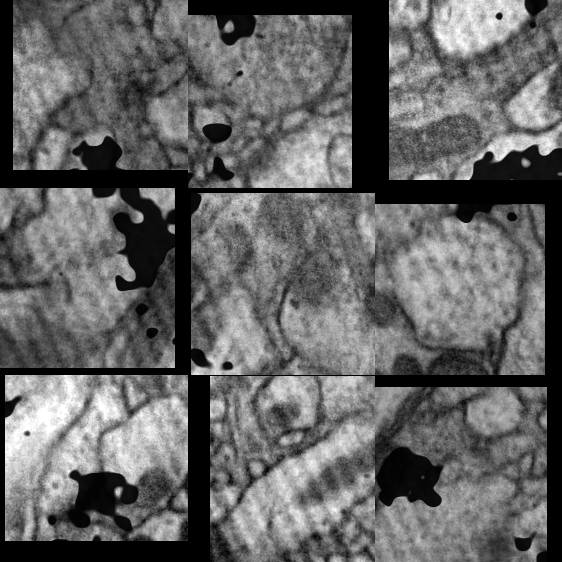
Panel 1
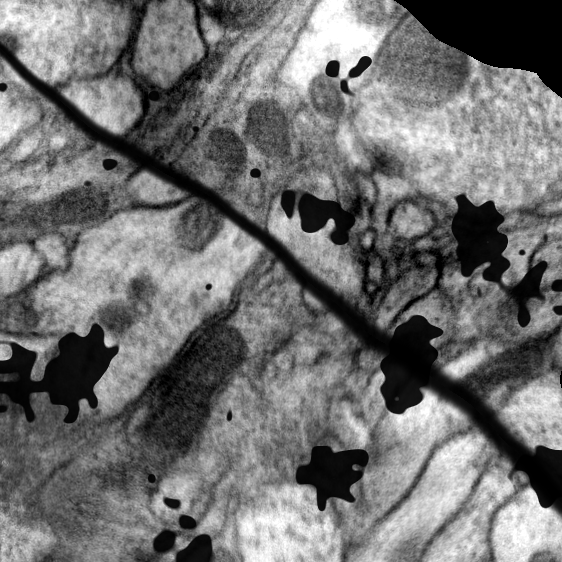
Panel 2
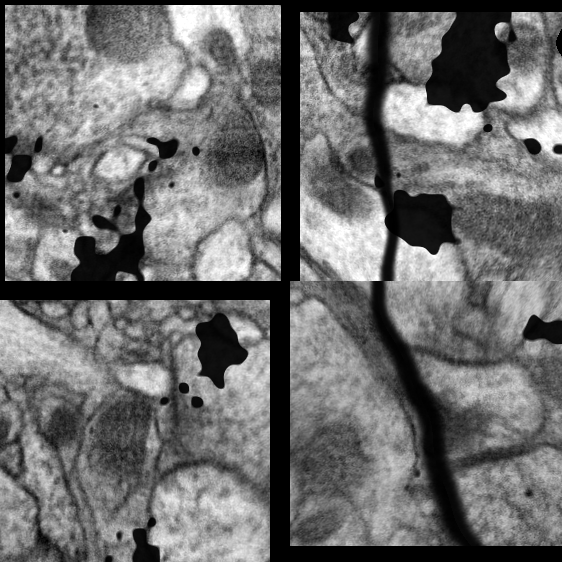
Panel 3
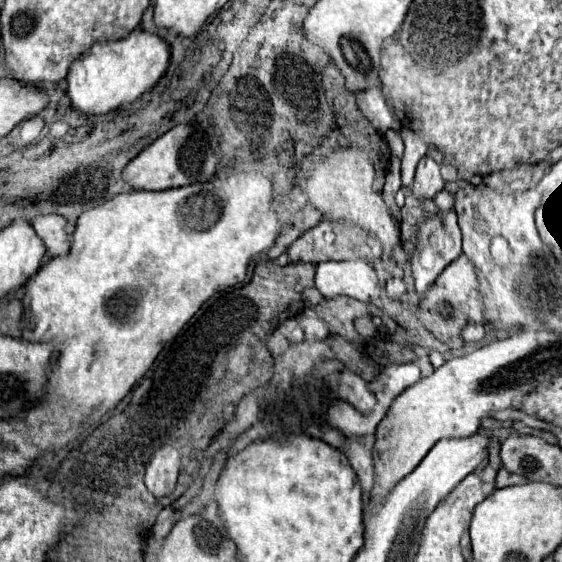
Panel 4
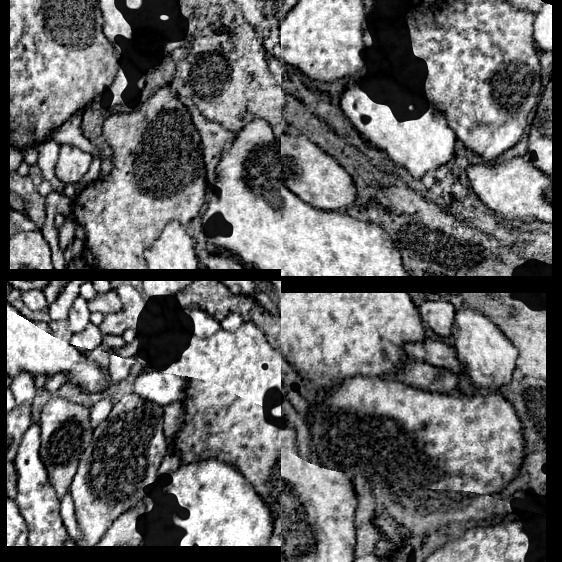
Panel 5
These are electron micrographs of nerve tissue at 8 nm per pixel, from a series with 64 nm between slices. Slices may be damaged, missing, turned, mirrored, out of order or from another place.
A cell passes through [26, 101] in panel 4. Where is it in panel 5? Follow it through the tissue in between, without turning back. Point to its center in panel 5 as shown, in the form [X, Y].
[519, 192]

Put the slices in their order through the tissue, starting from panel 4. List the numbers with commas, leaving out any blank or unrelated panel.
4, 2, 1, 3, 5

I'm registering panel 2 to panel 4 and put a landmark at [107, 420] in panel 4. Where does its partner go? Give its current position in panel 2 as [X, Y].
[101, 436]

